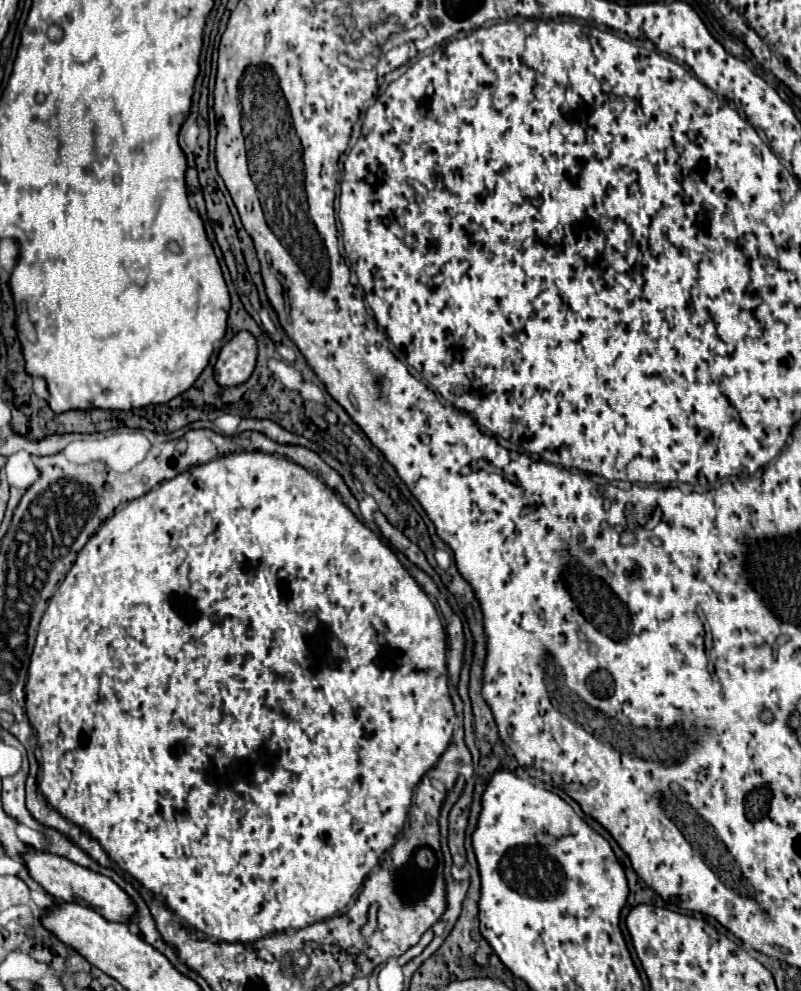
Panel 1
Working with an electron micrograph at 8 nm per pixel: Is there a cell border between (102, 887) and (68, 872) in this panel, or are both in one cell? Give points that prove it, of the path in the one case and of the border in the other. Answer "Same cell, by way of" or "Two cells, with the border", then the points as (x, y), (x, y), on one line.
Same cell, by way of (85, 882)

